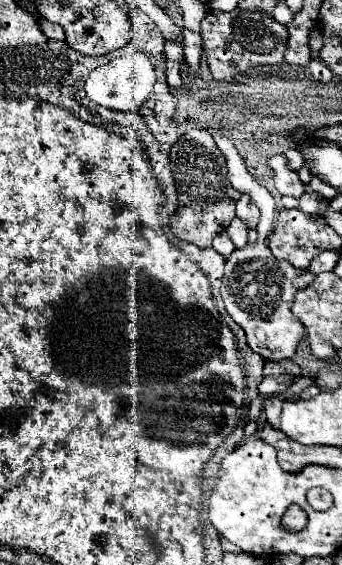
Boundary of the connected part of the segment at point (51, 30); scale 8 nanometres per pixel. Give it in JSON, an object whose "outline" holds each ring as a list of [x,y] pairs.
{"outline":[[[45,18],[39,20],[39,28],[41,32],[47,36],[47,38],[55,38],[55,40],[65,40],[65,34],[63,34],[63,28],[59,24],[49,24]]]}

